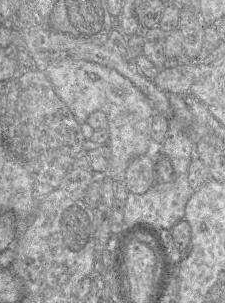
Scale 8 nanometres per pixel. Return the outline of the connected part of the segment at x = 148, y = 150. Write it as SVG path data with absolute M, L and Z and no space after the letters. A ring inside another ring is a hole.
M63 57L44 71L51 82L56 95L65 103L72 112L75 120L86 123L88 116L94 111L101 111L106 115L109 133L107 145L111 150L111 160L105 174L113 180L124 180L129 163L137 156L147 154L158 157L161 144L155 142L150 136L151 124L157 114L147 97L126 77L115 69L99 63L87 61L80 58Z

